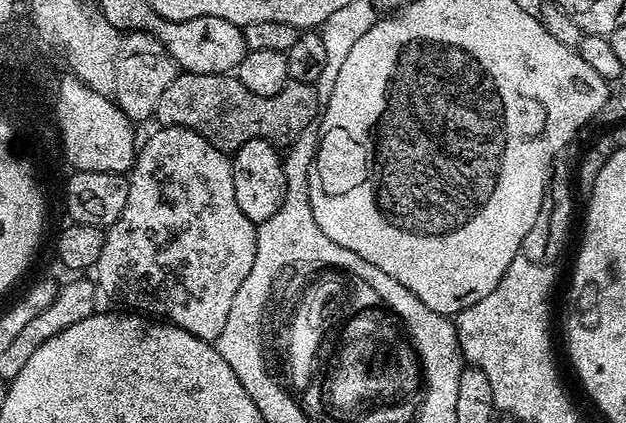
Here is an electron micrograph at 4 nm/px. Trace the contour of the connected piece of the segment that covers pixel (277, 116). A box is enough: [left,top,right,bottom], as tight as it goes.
[155,72,319,155]

